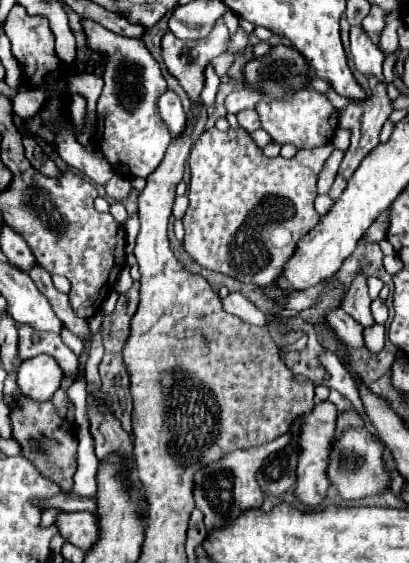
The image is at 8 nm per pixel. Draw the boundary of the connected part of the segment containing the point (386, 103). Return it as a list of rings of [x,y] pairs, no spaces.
[[[375,85],[373,87],[373,95],[367,97],[367,99],[361,99],[361,101],[351,101],[347,107],[343,107],[339,111],[339,127],[349,127],[353,133],[351,133],[351,145],[349,149],[345,151],[345,157],[341,161],[341,167],[339,167],[339,177],[343,179],[349,179],[355,169],[361,165],[363,157],[375,149],[379,145],[379,131],[383,127],[383,123],[387,121],[387,117],[391,115],[393,107],[391,107],[391,101],[387,97],[387,91],[385,91],[387,85]]]

